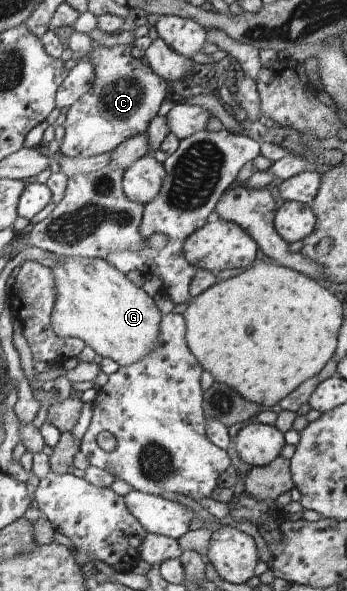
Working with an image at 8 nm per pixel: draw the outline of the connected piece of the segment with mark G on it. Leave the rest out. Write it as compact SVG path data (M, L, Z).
M62 256L51 268L55 279L55 304L51 326L61 338L78 338L98 355L109 357L120 366L142 359L159 342L162 314L153 297L130 282L106 258Z

